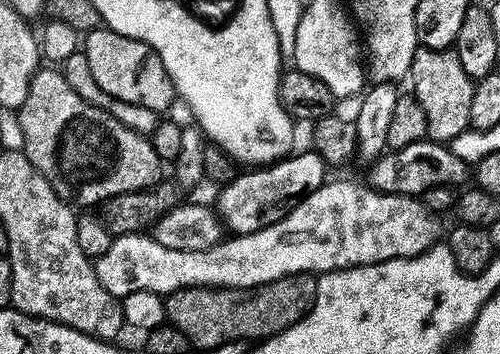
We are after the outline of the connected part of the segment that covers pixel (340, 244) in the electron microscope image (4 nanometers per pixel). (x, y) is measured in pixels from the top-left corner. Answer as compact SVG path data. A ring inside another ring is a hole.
M333 179L324 181L313 193L304 195L281 221L257 229L257 233L224 238L215 247L202 249L201 252L169 249L147 233L116 235L104 255L94 260L97 281L101 281L110 295L116 297L142 291L152 291L166 297L186 287L256 287L286 275L344 271L350 267L364 267L390 259L408 259L422 255L440 242L435 215L423 204L422 198L413 195L383 195L362 182L359 184L350 183L347 179Z

